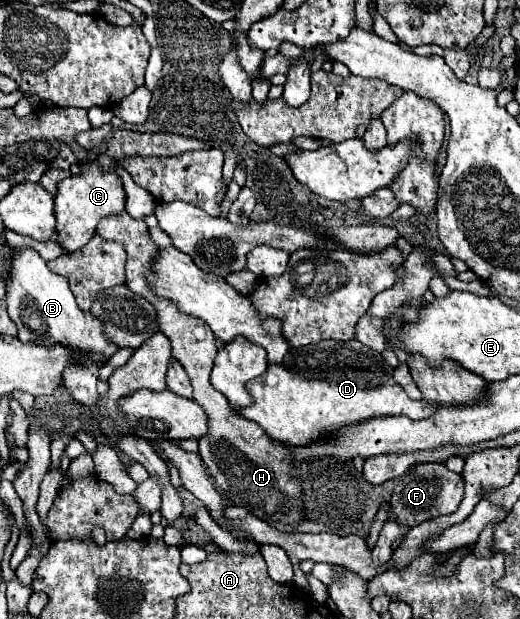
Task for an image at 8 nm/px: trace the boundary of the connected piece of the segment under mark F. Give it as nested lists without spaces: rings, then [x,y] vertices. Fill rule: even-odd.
[[[423,463],[415,465],[411,471],[407,471],[403,477],[397,479],[389,503],[393,505],[391,509],[397,523],[403,529],[411,529],[427,519],[435,519],[439,515],[449,515],[457,511],[461,499],[463,499],[463,477],[459,473],[449,471],[445,463]]]

